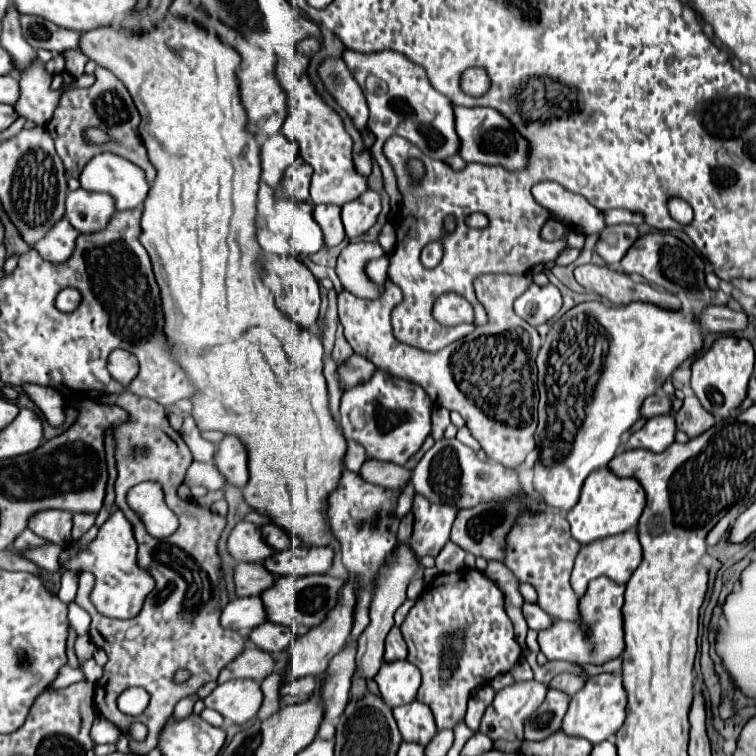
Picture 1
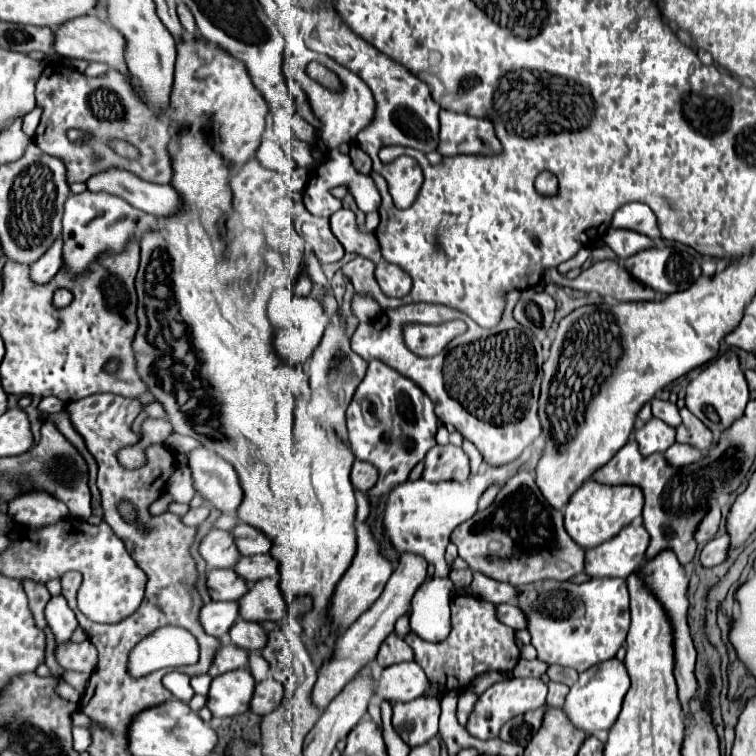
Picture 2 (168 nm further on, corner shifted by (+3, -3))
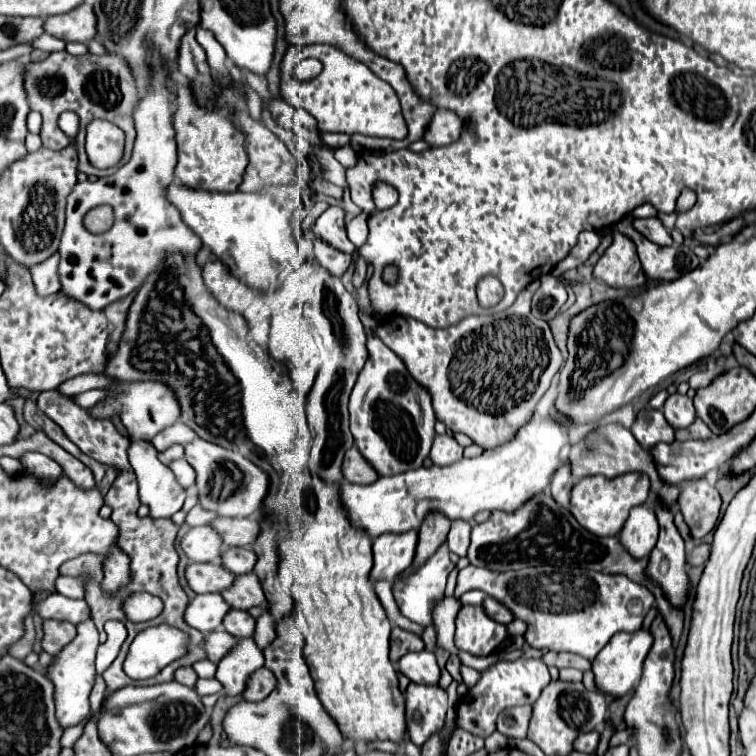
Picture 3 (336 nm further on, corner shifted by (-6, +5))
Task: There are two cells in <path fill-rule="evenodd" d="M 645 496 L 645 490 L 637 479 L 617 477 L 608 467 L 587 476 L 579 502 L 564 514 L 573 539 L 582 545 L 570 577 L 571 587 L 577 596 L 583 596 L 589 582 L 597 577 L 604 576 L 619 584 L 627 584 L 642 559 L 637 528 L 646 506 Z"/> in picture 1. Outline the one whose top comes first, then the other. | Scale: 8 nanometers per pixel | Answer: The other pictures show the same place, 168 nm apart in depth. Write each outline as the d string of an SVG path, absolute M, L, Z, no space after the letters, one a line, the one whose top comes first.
M608 467L591 472L584 481L579 502L564 514L573 539L583 546L598 539L636 530L646 506L645 496L645 490L635 478L617 477Z
M637 529L612 535L606 539L598 539L580 548L570 577L571 587L577 596L583 596L589 582L597 577L604 576L619 584L627 584L641 559L642 546Z

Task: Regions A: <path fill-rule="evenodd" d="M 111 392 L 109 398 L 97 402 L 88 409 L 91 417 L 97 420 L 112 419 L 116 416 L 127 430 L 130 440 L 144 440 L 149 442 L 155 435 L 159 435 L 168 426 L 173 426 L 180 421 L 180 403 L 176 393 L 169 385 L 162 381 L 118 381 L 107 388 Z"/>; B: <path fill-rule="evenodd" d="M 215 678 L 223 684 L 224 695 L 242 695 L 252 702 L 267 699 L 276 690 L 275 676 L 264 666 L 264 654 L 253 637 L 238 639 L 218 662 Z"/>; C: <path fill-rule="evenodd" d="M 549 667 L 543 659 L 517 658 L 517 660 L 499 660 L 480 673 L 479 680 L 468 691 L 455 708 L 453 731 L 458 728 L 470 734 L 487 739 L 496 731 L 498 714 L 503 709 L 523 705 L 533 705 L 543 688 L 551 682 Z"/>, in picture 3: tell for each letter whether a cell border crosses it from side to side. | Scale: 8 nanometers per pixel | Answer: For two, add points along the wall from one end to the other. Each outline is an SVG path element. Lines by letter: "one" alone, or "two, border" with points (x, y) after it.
A: one
B: two, border (263, 666), (259, 667), (247, 679), (242, 695)
C: one

